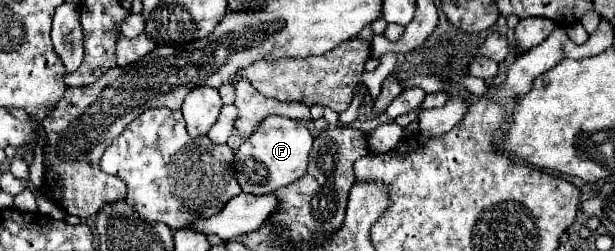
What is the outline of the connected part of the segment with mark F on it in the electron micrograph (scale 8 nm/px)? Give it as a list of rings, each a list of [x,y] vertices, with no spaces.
[[[267,117],[259,129],[235,153],[235,173],[241,189],[253,195],[273,193],[279,187],[291,185],[307,173],[307,157],[313,137],[303,123],[287,117]]]

